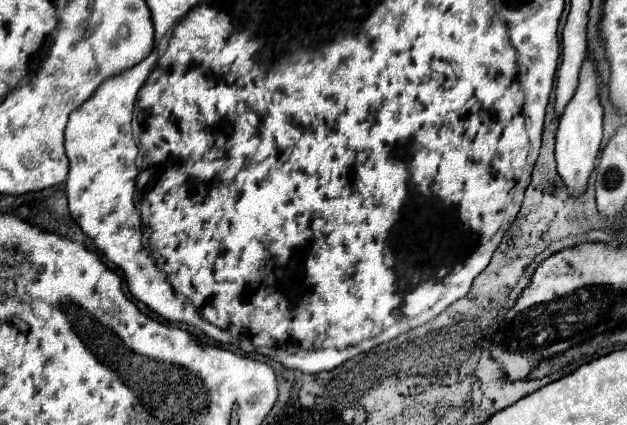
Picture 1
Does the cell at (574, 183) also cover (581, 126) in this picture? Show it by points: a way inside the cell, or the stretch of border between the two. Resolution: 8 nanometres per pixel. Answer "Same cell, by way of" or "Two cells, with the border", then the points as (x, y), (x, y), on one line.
Same cell, by way of (571, 181)

